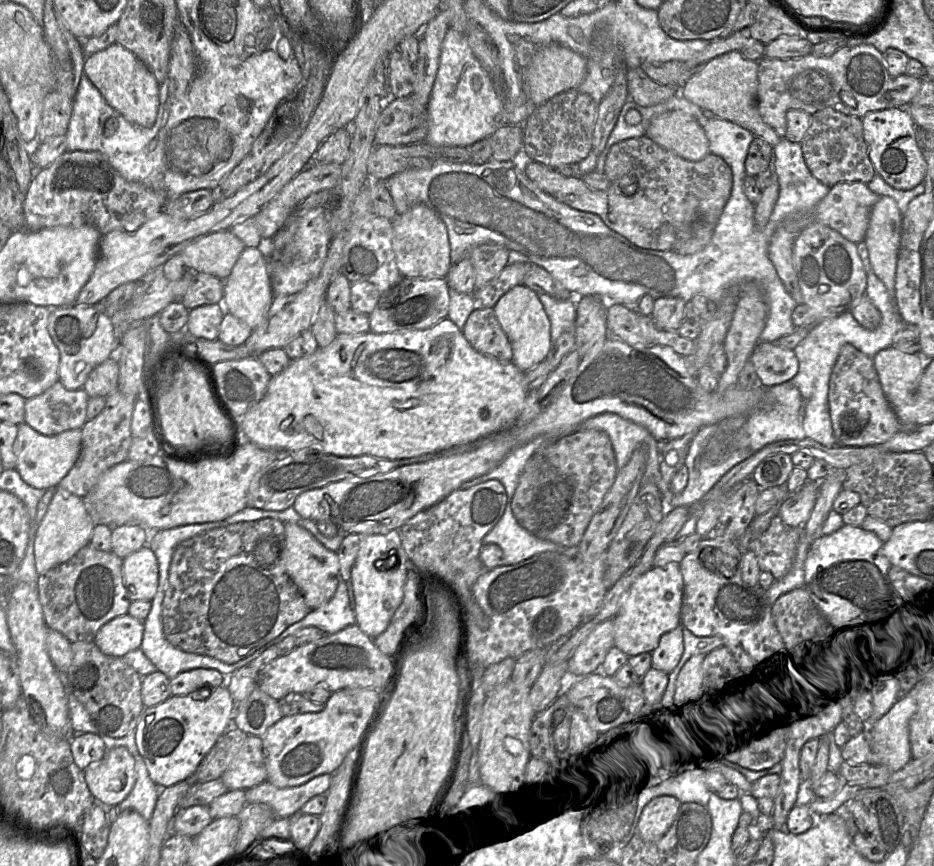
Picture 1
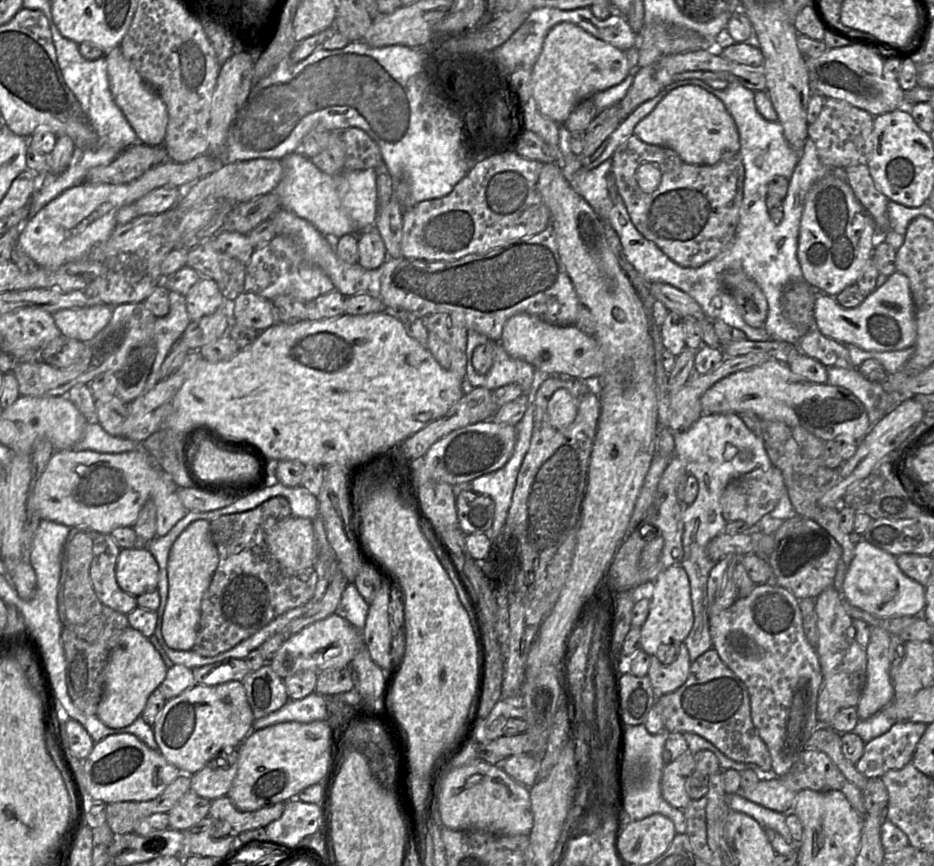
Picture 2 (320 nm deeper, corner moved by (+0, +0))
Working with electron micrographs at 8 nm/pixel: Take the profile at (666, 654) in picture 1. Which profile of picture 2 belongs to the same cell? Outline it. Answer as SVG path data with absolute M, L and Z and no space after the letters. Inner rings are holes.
M681 643L678 648L677 658L669 665L661 664L657 656L652 655L647 677L659 695L669 694L685 683L690 666L688 649Z

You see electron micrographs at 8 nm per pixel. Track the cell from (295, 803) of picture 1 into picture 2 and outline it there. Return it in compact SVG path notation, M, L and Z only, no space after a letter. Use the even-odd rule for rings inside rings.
M228 796L217 798L211 801L208 815L214 819L214 837L237 837L245 831L265 828L282 816L285 805L279 802L256 811L242 812Z

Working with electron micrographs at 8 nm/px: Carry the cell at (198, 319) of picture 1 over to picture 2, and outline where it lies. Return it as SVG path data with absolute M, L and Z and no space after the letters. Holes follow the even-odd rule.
M202 277L190 288L185 302L190 321L195 321L222 309L224 297L215 281Z

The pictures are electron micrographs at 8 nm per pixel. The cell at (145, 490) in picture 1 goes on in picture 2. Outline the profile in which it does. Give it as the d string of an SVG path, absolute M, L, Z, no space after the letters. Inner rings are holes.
M142 448L116 454L67 449L54 452L36 482L33 491L34 511L41 520L111 534L116 528L132 527L144 504L152 501L156 507L156 535L161 537L187 515L188 511L180 501L177 490L178 487L171 476L164 473Z

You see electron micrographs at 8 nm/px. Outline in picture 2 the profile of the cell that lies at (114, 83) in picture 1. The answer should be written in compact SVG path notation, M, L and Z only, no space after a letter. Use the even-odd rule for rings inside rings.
M120 46L105 52L105 59L112 98L134 130L138 143L162 146L168 123L167 108L162 98L124 57Z

